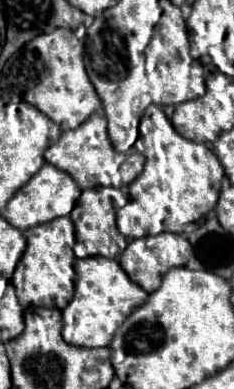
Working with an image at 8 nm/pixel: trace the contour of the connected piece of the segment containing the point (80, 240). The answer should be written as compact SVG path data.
M90 188L82 192L78 204L70 212L76 230L76 244L73 252L77 259L89 256L115 258L126 248L126 238L118 232L116 212L128 202L128 195L121 188Z

